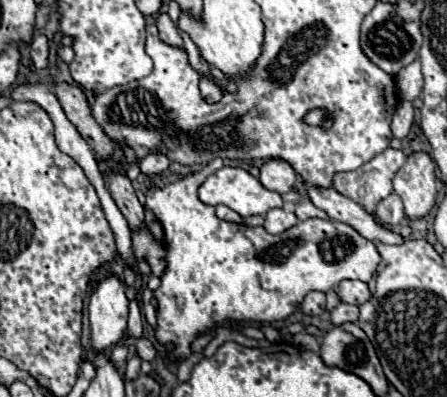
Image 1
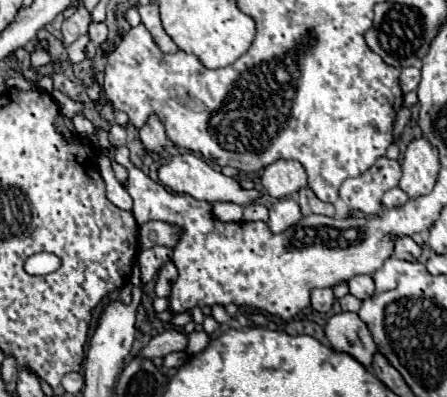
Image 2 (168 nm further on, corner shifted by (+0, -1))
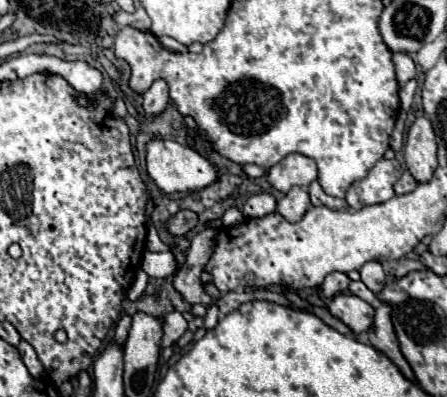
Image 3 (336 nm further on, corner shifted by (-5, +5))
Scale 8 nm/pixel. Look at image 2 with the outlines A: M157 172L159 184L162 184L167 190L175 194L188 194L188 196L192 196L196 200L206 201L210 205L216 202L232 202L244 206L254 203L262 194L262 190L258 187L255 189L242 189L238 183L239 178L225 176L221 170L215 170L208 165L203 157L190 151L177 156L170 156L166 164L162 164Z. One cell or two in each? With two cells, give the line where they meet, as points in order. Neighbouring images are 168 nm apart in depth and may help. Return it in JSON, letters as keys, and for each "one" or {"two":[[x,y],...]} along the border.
{"A":"one"}

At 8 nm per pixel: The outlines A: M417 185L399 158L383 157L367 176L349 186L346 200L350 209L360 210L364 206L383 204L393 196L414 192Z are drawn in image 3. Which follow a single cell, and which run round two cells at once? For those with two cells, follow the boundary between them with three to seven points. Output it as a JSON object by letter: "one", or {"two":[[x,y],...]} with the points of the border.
{"A":{"two":[[405,168],[393,184],[393,191],[396,194]]}}

